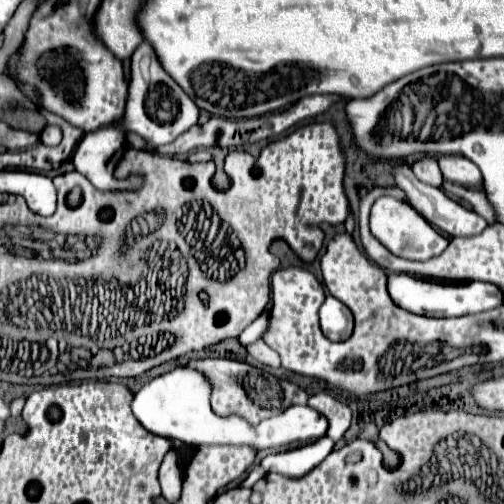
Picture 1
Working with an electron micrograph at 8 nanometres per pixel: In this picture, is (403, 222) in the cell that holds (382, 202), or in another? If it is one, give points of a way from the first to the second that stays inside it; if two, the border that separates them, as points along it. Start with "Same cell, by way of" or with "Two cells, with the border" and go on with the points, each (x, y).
Same cell, by way of (380, 212), (399, 222)

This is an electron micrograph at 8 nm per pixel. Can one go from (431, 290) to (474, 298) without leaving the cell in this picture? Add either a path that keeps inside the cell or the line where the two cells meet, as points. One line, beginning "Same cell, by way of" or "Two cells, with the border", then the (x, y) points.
Same cell, by way of (464, 306)

